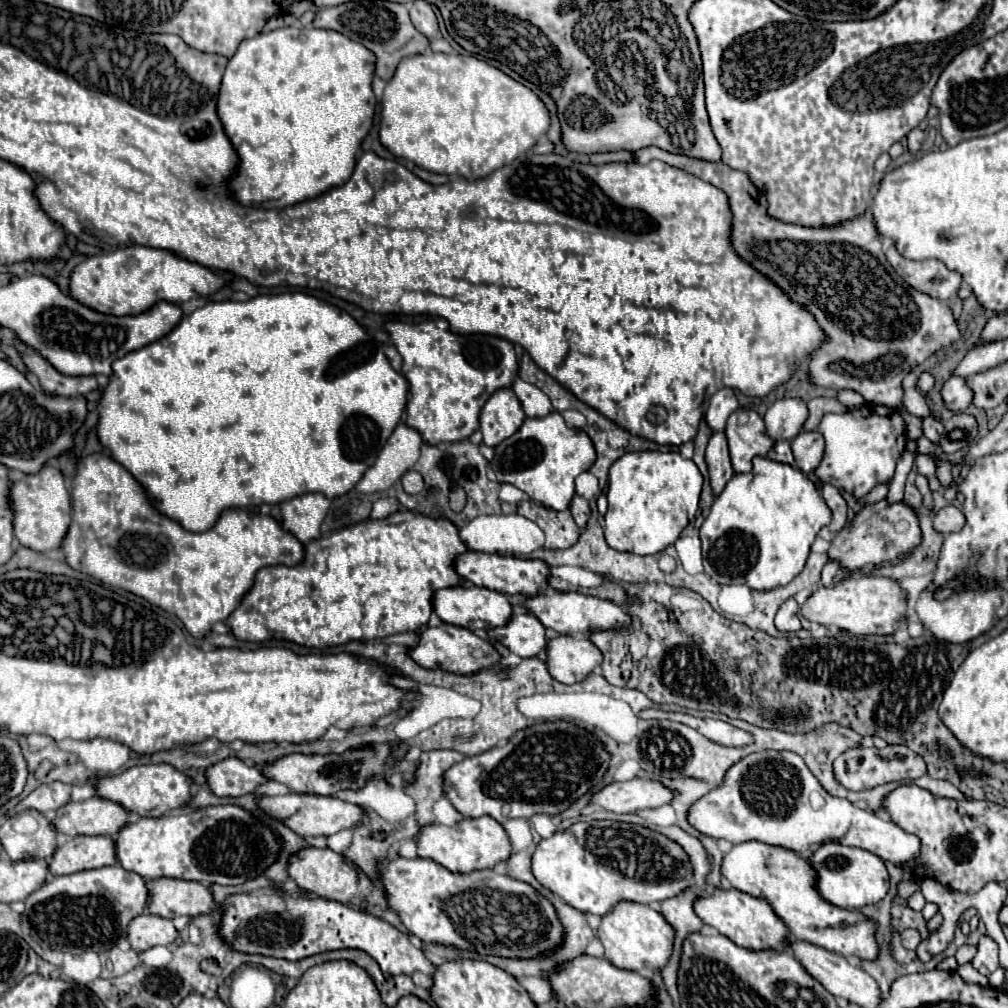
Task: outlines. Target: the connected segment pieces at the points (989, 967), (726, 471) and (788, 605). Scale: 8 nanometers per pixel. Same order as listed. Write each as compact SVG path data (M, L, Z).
M981 936L981 942L977 946L977 954L975 954L975 958L973 958L971 964L983 976L989 976L991 972L995 972L999 968L997 944L989 936Z
M715 432L707 444L705 450L705 462L709 468L709 482L713 496L719 496L725 488L725 484L733 478L733 466L729 458L729 448L727 448L727 438L723 432Z
M789 598L787 602L781 604L775 616L775 626L779 632L799 632L801 630L801 620L799 620L799 604Z

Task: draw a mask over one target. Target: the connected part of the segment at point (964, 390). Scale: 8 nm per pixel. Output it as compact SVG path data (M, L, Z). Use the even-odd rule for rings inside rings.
M953 376L949 378L943 388L941 388L941 398L943 398L943 404L953 410L953 412L965 412L965 408L971 404L973 400L973 392L971 388L967 386L967 380L965 378L959 378L959 376Z

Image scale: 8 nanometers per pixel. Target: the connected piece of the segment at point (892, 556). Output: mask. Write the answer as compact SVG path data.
M885 500L877 504L863 506L863 510L849 522L837 538L831 542L829 558L839 560L849 570L863 570L869 566L881 566L885 562L897 562L907 552L911 552L921 540L921 530L917 516L907 504L893 504L889 506Z

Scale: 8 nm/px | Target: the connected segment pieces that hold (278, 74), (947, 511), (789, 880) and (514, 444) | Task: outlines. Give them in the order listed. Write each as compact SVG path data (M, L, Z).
M289 26L289 28L277 28L273 32L243 40L239 50L227 64L227 70L225 70L225 76L221 82L221 90L219 90L219 104L217 104L217 112L225 126L225 132L239 154L237 174L229 180L229 188L231 188L235 200L243 206L279 210L279 208L287 208L297 202L315 198L315 196L327 192L329 188L335 188L335 186L341 186L343 182L347 182L347 178L351 176L351 170L355 168L355 160L357 160L361 142L373 126L373 116L375 116L375 106L377 106L377 98L373 94L373 76L375 76L375 54L371 54L371 50L367 50L365 46L359 46L359 42L353 42L335 30L319 30L319 28L303 30L303 28Z
M945 506L945 508L937 510L935 516L933 516L933 528L941 534L957 532L957 530L963 528L963 524L965 524L965 516L955 506Z
M755 840L741 842L741 844L733 846L731 852L725 854L721 874L729 880L729 884L733 888L737 888L745 894L751 894L755 898L767 900L771 904L773 912L787 924L787 928L795 940L803 940L803 942L821 946L821 948L837 952L845 958L851 958L851 956L855 956L859 960L877 960L879 958L879 942L875 940L875 922L869 920L865 914L845 910L845 908L839 908L839 906L827 902L817 890L817 874L807 856L791 854L791 850L783 850L781 846L767 846L767 844L755 842Z
M559 412L545 418L525 418L523 426L495 448L491 468L499 482L507 482L523 490L533 500L553 510L567 510L575 496L575 478L587 472L595 462L595 448L583 430L565 426Z

